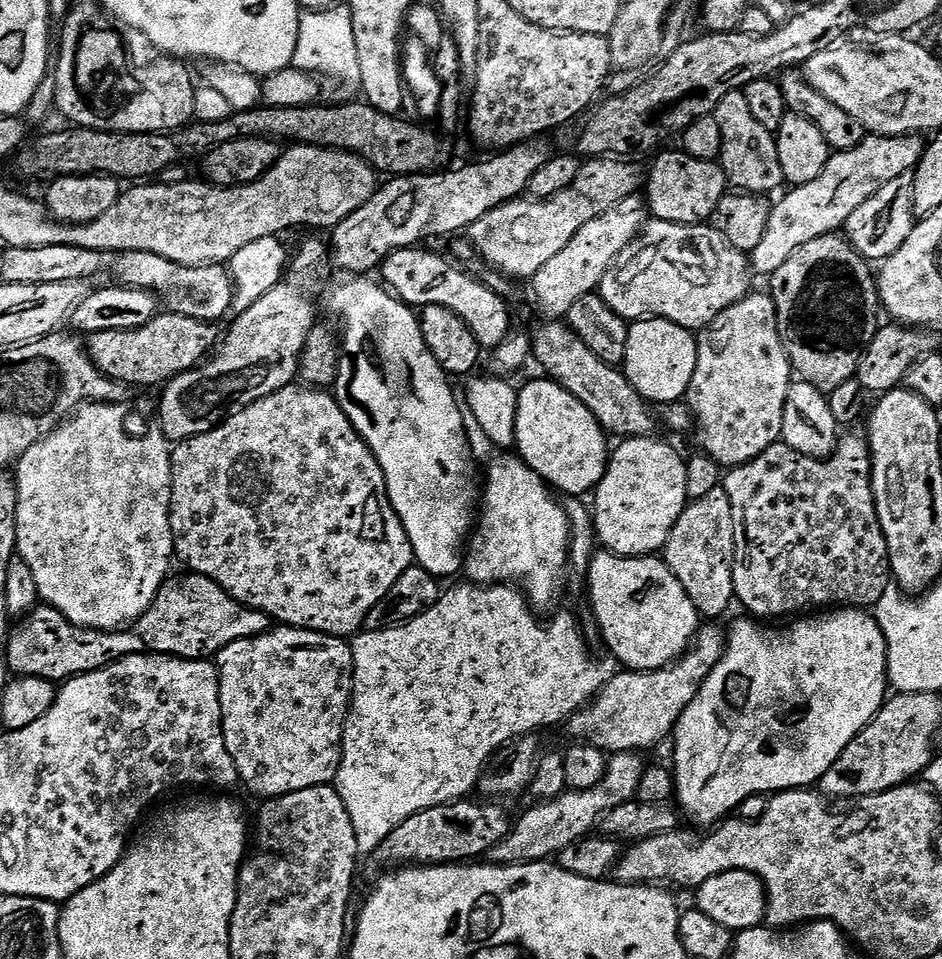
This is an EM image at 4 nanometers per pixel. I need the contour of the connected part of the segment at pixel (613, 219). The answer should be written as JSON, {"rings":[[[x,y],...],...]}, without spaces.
{"rings":[[[637,194],[618,202],[606,214],[594,218],[594,222],[586,222],[569,244],[561,250],[538,274],[530,277],[532,284],[532,300],[538,311],[549,321],[556,322],[567,317],[570,306],[578,302],[578,298],[586,298],[586,294],[596,292],[600,287],[606,270],[638,239],[646,223],[646,200],[643,195]]]}

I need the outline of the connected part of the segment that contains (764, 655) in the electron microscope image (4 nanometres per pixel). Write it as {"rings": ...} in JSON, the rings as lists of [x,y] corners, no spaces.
{"rings":[[[840,606],[835,610],[824,610],[819,614],[808,614],[803,618],[793,619],[789,623],[793,624],[784,629],[767,628],[764,625],[767,623],[756,618],[744,619],[748,620],[738,621],[733,626],[732,632],[730,628],[726,636],[724,657],[706,678],[706,682],[700,686],[694,702],[690,702],[690,706],[686,706],[682,718],[676,723],[674,733],[676,753],[672,756],[673,762],[671,761],[676,777],[674,800],[679,811],[687,819],[689,816],[696,824],[719,825],[725,818],[731,817],[739,809],[740,804],[746,802],[746,798],[751,796],[787,792],[790,788],[808,788],[815,785],[826,774],[826,770],[830,770],[830,766],[834,766],[834,762],[838,762],[842,750],[846,750],[846,746],[850,746],[850,742],[854,742],[856,735],[879,714],[880,707],[884,705],[890,692],[886,638],[871,611]]]}

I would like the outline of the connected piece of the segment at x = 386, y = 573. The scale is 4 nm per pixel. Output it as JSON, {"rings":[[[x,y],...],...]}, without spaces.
{"rings":[[[289,386],[283,388],[266,398],[262,398],[258,402],[254,402],[250,406],[241,408],[231,413],[225,419],[224,423],[219,424],[216,428],[212,428],[206,434],[195,436],[189,440],[181,440],[172,448],[172,534],[174,536],[174,546],[176,547],[175,555],[178,557],[179,563],[181,560],[182,563],[189,564],[192,567],[191,571],[195,575],[205,576],[214,582],[218,582],[218,586],[226,589],[238,602],[242,602],[247,608],[255,608],[257,612],[265,612],[277,625],[290,628],[305,628],[311,632],[321,632],[327,636],[352,638],[364,628],[364,623],[370,614],[370,610],[374,610],[374,606],[378,606],[378,602],[382,602],[382,598],[386,598],[386,594],[390,594],[390,586],[394,586],[394,582],[398,582],[398,578],[402,578],[402,574],[406,574],[406,570],[413,567],[412,543],[402,526],[402,522],[398,518],[398,514],[394,510],[394,506],[390,502],[390,498],[388,497],[388,483],[386,482],[384,471],[378,462],[378,458],[374,458],[370,446],[360,437],[358,430],[354,430],[350,418],[346,418],[346,414],[342,410],[340,403],[337,402],[335,395],[331,391],[319,388],[309,388],[307,386],[296,387]]]}

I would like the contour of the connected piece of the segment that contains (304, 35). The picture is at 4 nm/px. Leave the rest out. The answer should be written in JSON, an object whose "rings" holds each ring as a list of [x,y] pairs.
{"rings":[[[337,6],[323,8],[321,12],[301,11],[298,46],[292,59],[292,67],[303,72],[317,73],[329,81],[337,80],[353,90],[359,89],[362,70],[358,66],[358,42],[354,38],[352,9]]]}

